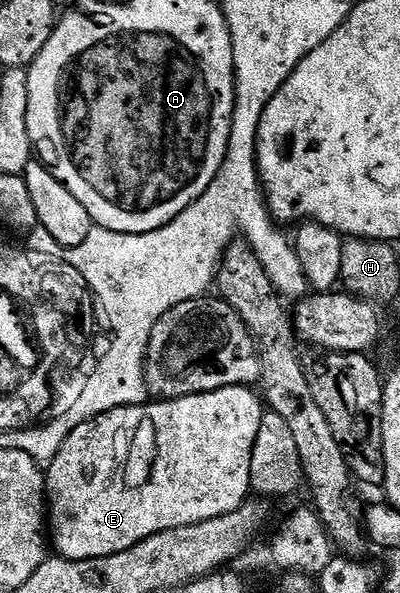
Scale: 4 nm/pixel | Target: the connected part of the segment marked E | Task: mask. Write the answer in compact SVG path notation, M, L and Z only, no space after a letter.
M251 386L223 387L217 391L203 391L197 395L187 395L177 399L160 399L141 403L139 407L119 407L102 413L74 429L70 437L58 449L58 457L46 467L46 523L50 528L50 543L56 546L55 554L61 559L86 561L98 557L110 557L122 553L166 529L178 529L182 525L194 525L234 513L242 504L249 502L252 482L250 481L250 457L254 453L254 437L258 437L258 425L262 423L266 407L261 396L252 392Z

